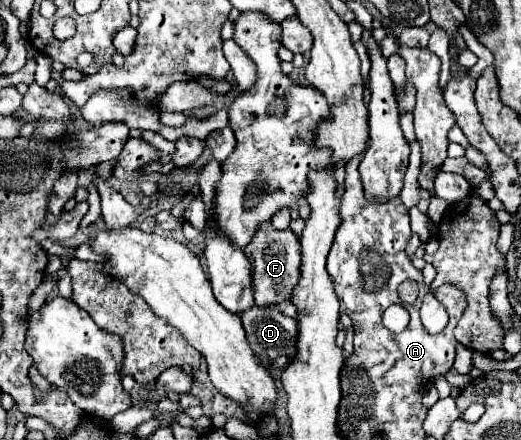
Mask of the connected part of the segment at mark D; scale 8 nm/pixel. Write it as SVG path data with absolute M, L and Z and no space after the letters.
M253 306L245 312L239 312L239 318L247 332L249 346L259 358L275 360L279 356L293 356L297 318L281 314L275 306Z

